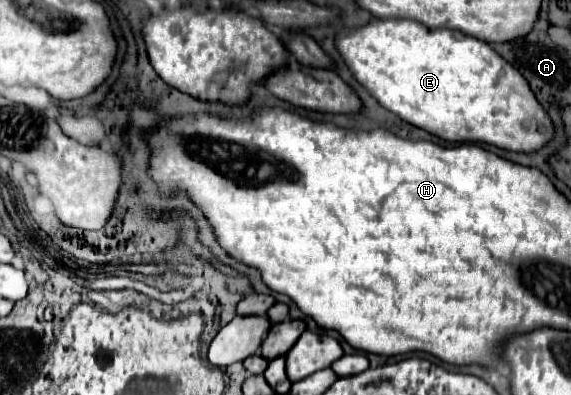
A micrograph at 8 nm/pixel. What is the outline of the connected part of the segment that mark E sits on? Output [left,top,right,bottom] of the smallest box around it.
[337,20,555,154]

